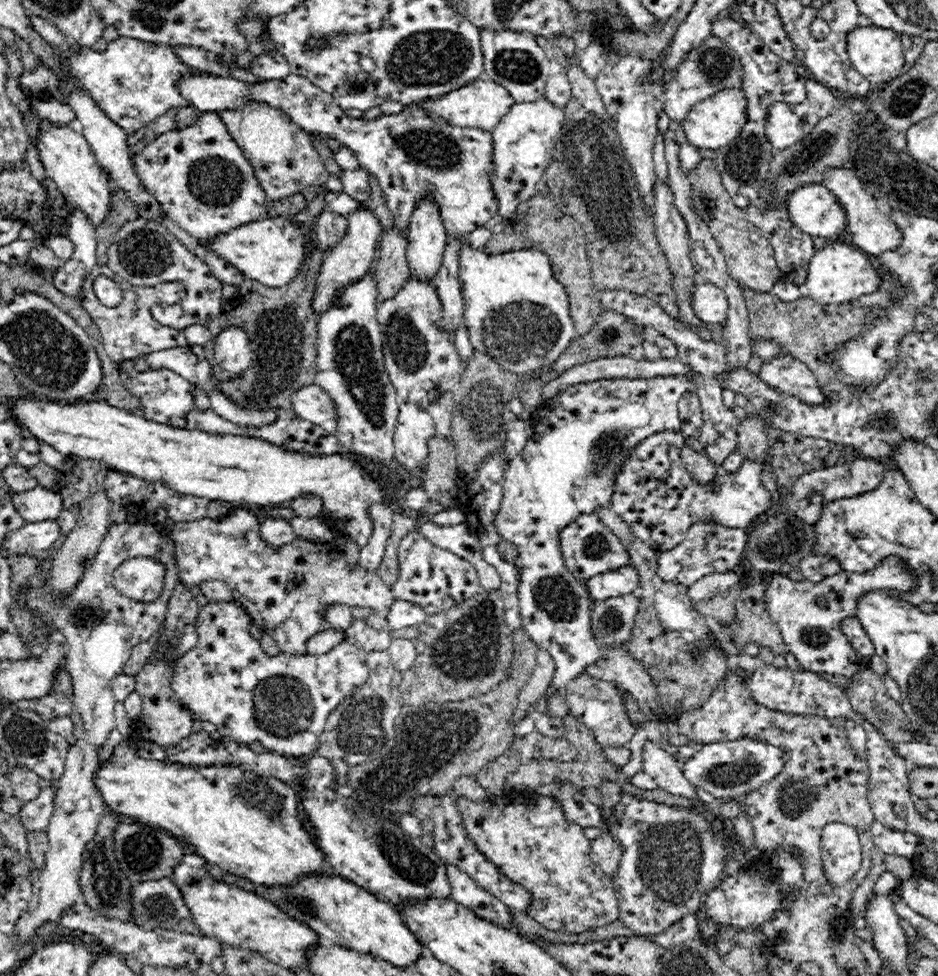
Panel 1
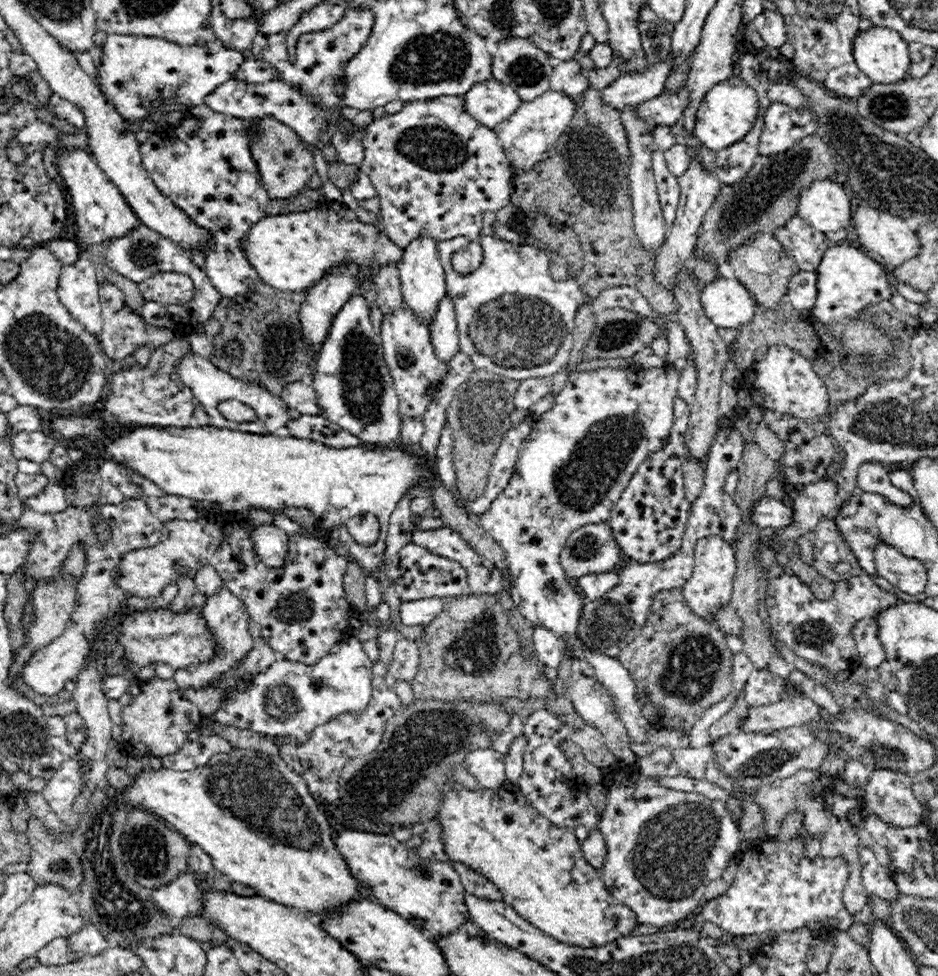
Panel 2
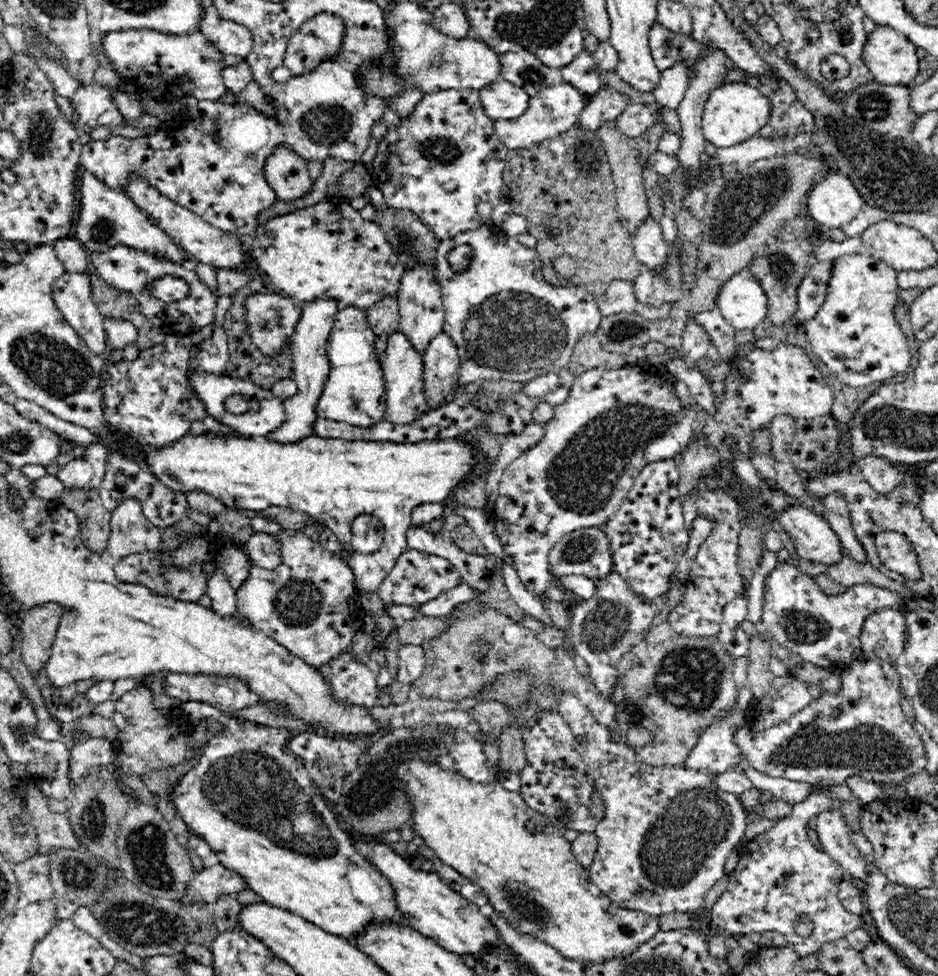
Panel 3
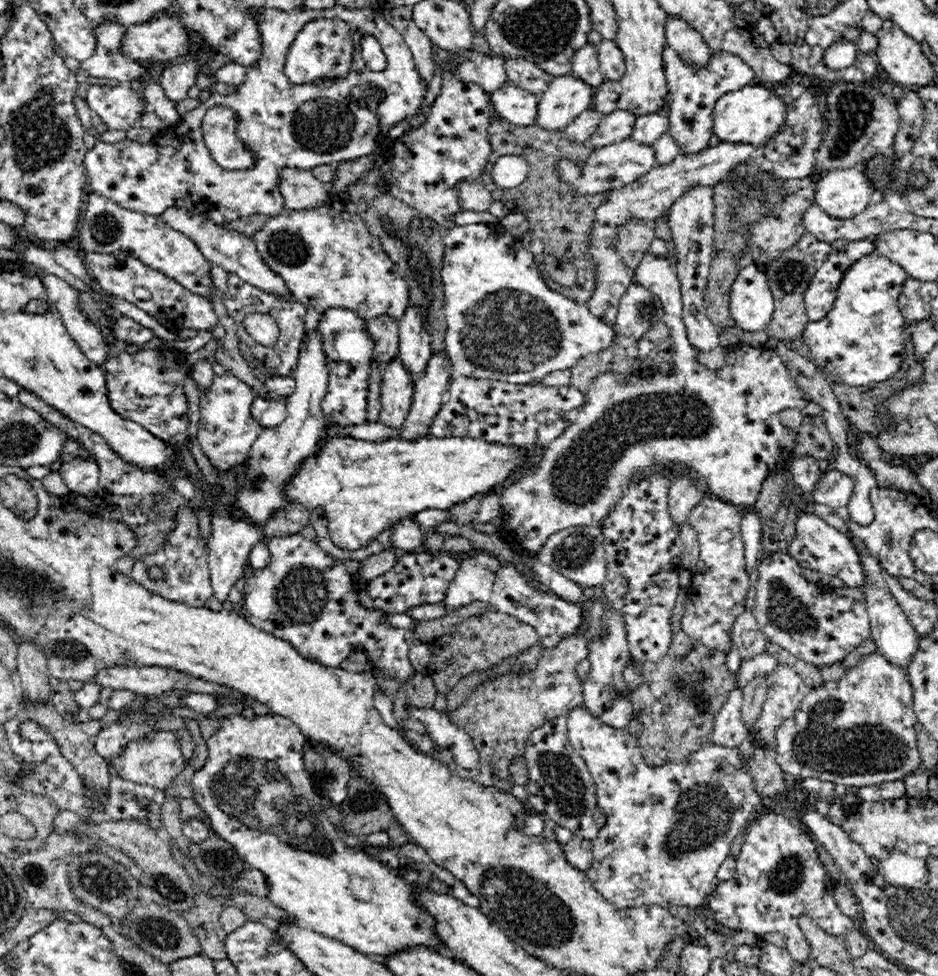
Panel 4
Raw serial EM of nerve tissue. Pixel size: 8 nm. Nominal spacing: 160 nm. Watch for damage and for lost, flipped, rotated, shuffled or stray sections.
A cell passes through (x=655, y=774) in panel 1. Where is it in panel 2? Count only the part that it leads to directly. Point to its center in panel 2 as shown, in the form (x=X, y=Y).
(x=571, y=472)

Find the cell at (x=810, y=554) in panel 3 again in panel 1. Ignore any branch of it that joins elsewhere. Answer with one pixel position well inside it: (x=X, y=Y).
(x=655, y=494)

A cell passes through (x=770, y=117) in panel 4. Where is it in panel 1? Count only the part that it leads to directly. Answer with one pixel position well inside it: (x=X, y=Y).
(x=711, y=124)

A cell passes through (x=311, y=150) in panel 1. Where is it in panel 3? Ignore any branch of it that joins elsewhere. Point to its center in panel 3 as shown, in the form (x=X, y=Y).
(x=288, y=174)

